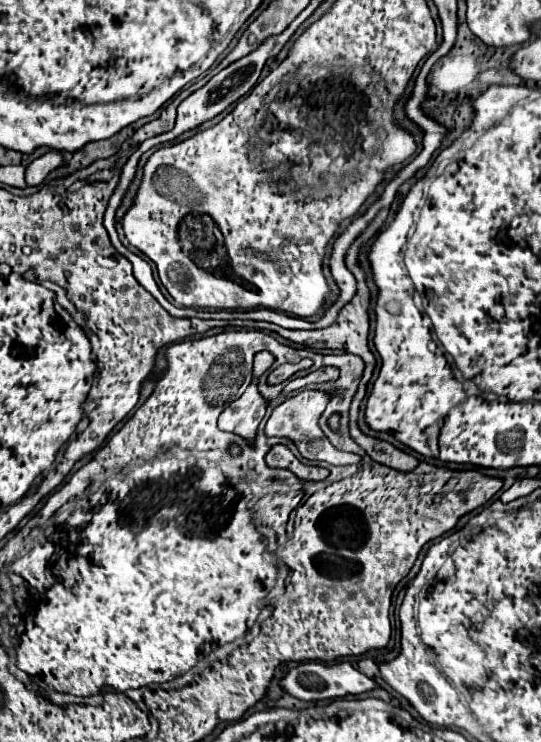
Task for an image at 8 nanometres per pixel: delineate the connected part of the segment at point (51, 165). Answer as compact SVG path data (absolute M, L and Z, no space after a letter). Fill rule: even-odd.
M55 151L45 153L43 157L39 157L39 159L35 159L33 163L29 163L29 167L27 167L27 171L25 171L25 181L27 181L27 185L31 185L31 187L41 185L41 183L45 181L45 177L47 177L51 171L55 171L57 167L61 167L61 165L65 165L65 161L63 161L63 157L61 157L59 153L55 153Z

